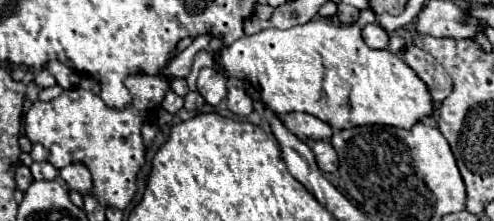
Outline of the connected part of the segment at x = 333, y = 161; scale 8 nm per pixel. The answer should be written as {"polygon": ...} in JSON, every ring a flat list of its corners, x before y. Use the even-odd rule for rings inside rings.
{"polygon":[[315,141,311,149,315,153,315,159,321,171,327,171,327,173,337,171,337,153,329,141]]}

